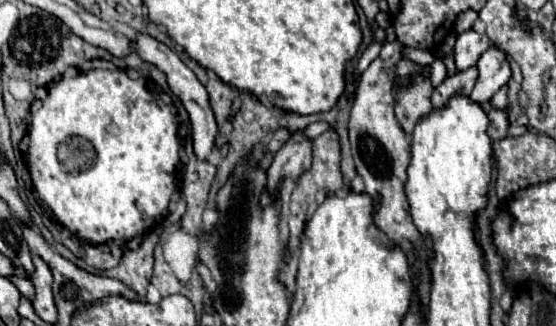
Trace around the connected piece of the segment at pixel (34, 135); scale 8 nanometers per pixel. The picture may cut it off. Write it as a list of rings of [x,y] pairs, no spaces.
[[[104,69],[64,75],[50,87],[42,107],[32,115],[28,135],[28,169],[34,189],[58,221],[76,237],[82,237],[94,245],[130,241],[136,235],[146,233],[146,229],[150,229],[158,217],[168,211],[180,165],[178,123],[170,109],[150,93],[144,79],[130,79],[126,71]]]

